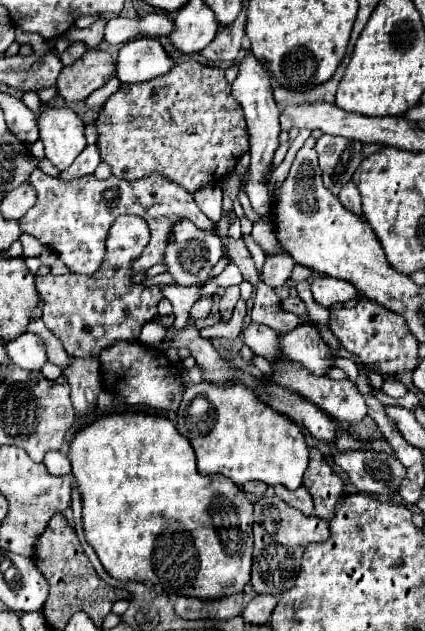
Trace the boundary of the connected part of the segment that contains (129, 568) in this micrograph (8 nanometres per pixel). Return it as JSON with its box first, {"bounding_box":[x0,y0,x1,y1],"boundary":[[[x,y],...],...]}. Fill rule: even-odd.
{"bounding_box":[68,412,252,598],"boundary":[[[122,412],[122,414],[104,414],[94,422],[80,428],[68,448],[68,460],[72,462],[72,474],[78,482],[78,490],[82,494],[82,522],[86,542],[94,548],[102,566],[110,572],[110,576],[118,580],[136,580],[150,586],[160,586],[168,594],[176,596],[196,596],[196,598],[222,598],[234,592],[242,592],[246,582],[250,580],[252,568],[252,502],[246,498],[240,486],[232,484],[226,476],[200,476],[196,470],[194,450],[186,436],[176,430],[176,424],[170,418],[144,414],[144,412]]]}

